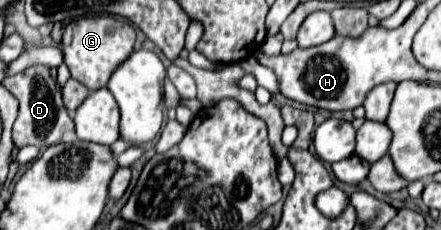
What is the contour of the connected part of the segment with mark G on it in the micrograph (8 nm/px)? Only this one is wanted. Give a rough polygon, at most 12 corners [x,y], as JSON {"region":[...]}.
{"region":[[79,18],[61,48],[71,78],[99,90],[135,46],[131,24]]}

